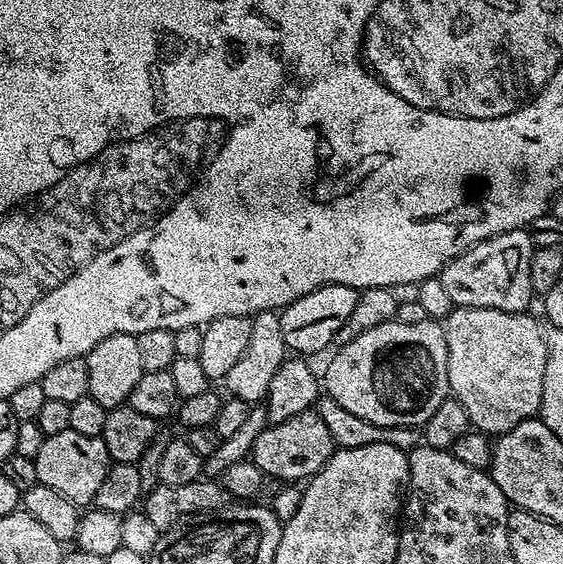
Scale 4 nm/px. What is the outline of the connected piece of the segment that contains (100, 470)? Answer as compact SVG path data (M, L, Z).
M70 430L45 436L35 461L37 483L54 489L54 493L62 493L66 501L81 509L91 508L95 504L98 488L102 481L106 481L108 468L113 464L103 438L86 437Z

